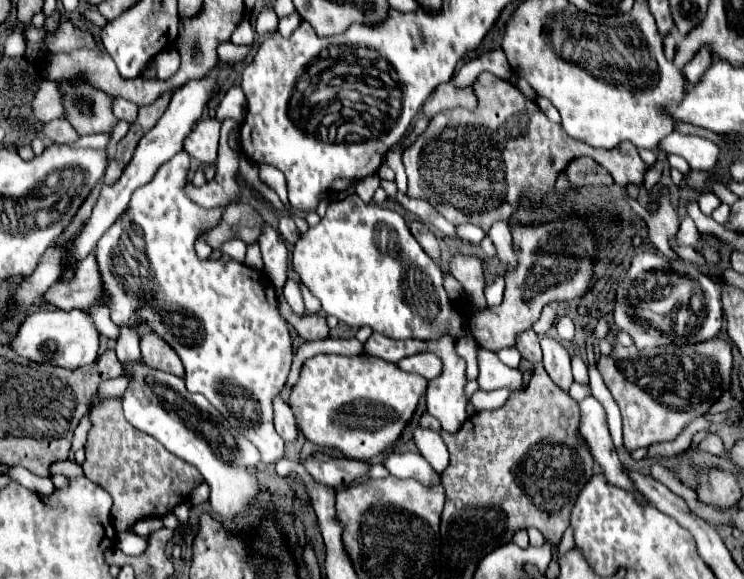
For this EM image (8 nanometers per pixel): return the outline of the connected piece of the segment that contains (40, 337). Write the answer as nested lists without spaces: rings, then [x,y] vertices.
[[[38,310],[26,316],[16,336],[10,340],[10,348],[32,362],[50,362],[62,368],[80,368],[92,364],[98,358],[98,330],[92,326],[82,310]]]

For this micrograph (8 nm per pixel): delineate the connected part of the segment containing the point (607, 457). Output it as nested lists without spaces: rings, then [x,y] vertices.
[[[588,396],[580,402],[580,410],[582,410],[580,434],[588,442],[592,456],[594,456],[594,462],[600,468],[602,476],[606,478],[608,484],[612,484],[612,486],[618,484],[620,488],[628,490],[642,504],[646,500],[646,496],[634,486],[632,478],[626,474],[626,468],[618,460],[616,448],[614,448],[612,438],[608,434],[604,408],[600,406],[600,402],[594,396]]]

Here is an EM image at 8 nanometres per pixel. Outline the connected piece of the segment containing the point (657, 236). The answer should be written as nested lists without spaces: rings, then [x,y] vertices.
[[[664,190],[664,196],[660,198],[660,216],[650,216],[648,220],[648,238],[650,242],[662,252],[664,256],[671,260],[677,260],[679,256],[670,249],[670,238],[678,232],[678,218],[668,202],[668,192]]]

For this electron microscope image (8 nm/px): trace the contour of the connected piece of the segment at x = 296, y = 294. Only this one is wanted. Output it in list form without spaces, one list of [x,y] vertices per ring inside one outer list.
[[[288,280],[286,286],[284,286],[284,296],[286,296],[286,302],[290,304],[290,308],[294,310],[294,314],[302,316],[304,314],[304,302],[302,302],[302,294],[300,294],[300,288],[294,280]]]

